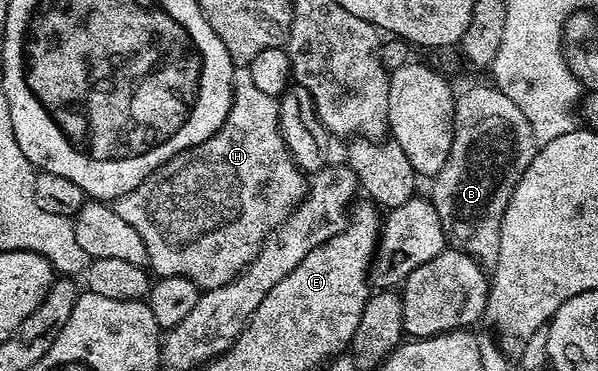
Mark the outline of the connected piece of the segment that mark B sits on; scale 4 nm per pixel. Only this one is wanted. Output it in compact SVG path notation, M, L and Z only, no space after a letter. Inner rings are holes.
M493 84L478 85L475 89L466 89L463 93L457 94L454 102L454 138L452 139L452 149L448 155L448 159L444 163L444 167L438 174L432 178L434 185L428 192L429 200L433 201L436 211L440 215L440 223L444 227L449 244L453 248L460 250L462 253L467 253L473 257L479 265L483 267L493 266L500 255L500 223L504 219L504 211L508 207L508 199L512 199L512 191L516 191L516 183L520 183L520 179L524 175L524 171L528 167L528 163L532 163L536 152L536 142L532 135L531 118L524 115L524 111L520 111L520 107L516 107L516 103L512 103L512 99L508 99L508 95L504 95Z

